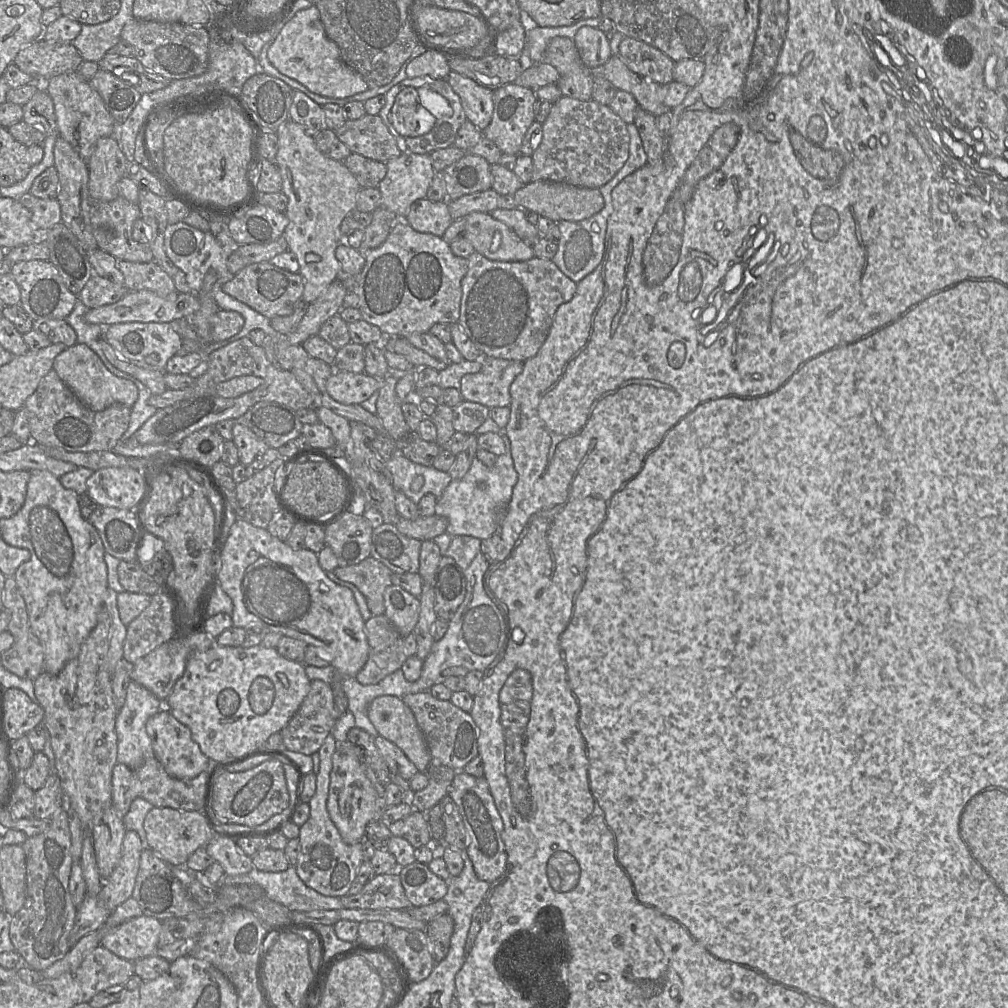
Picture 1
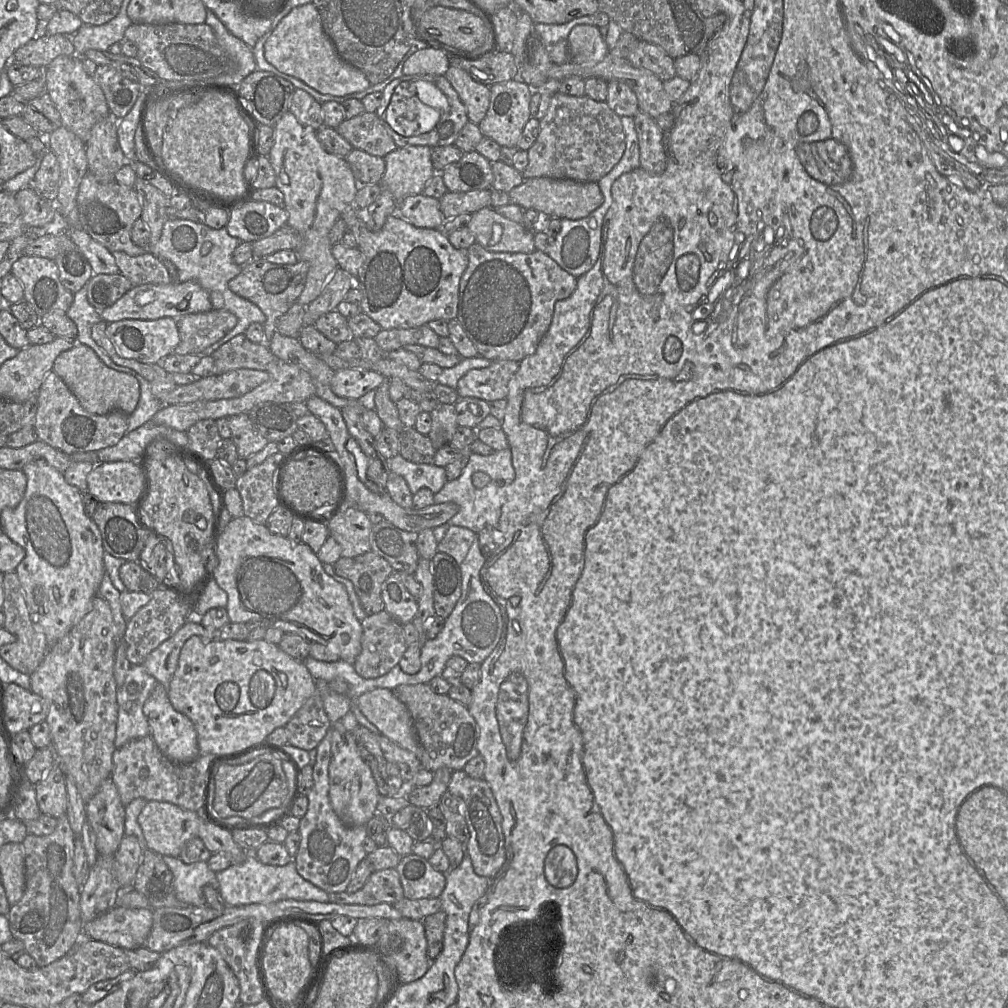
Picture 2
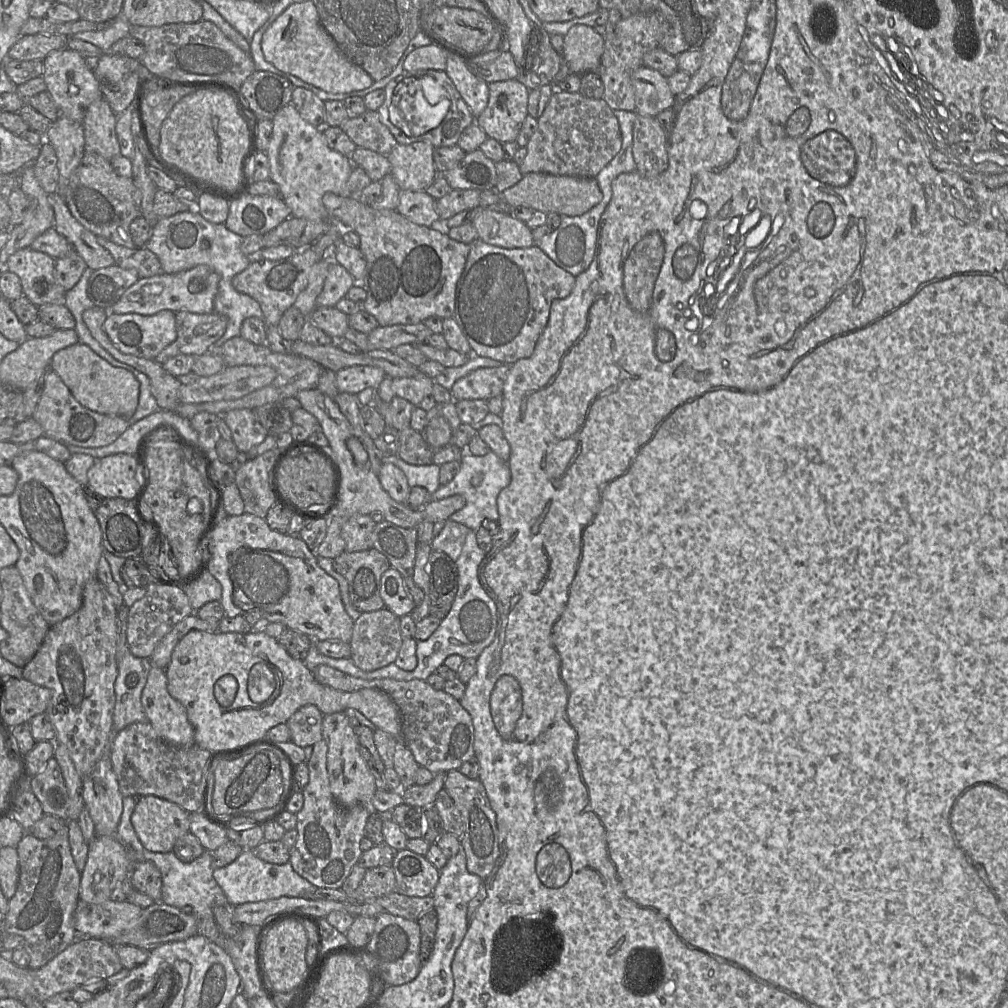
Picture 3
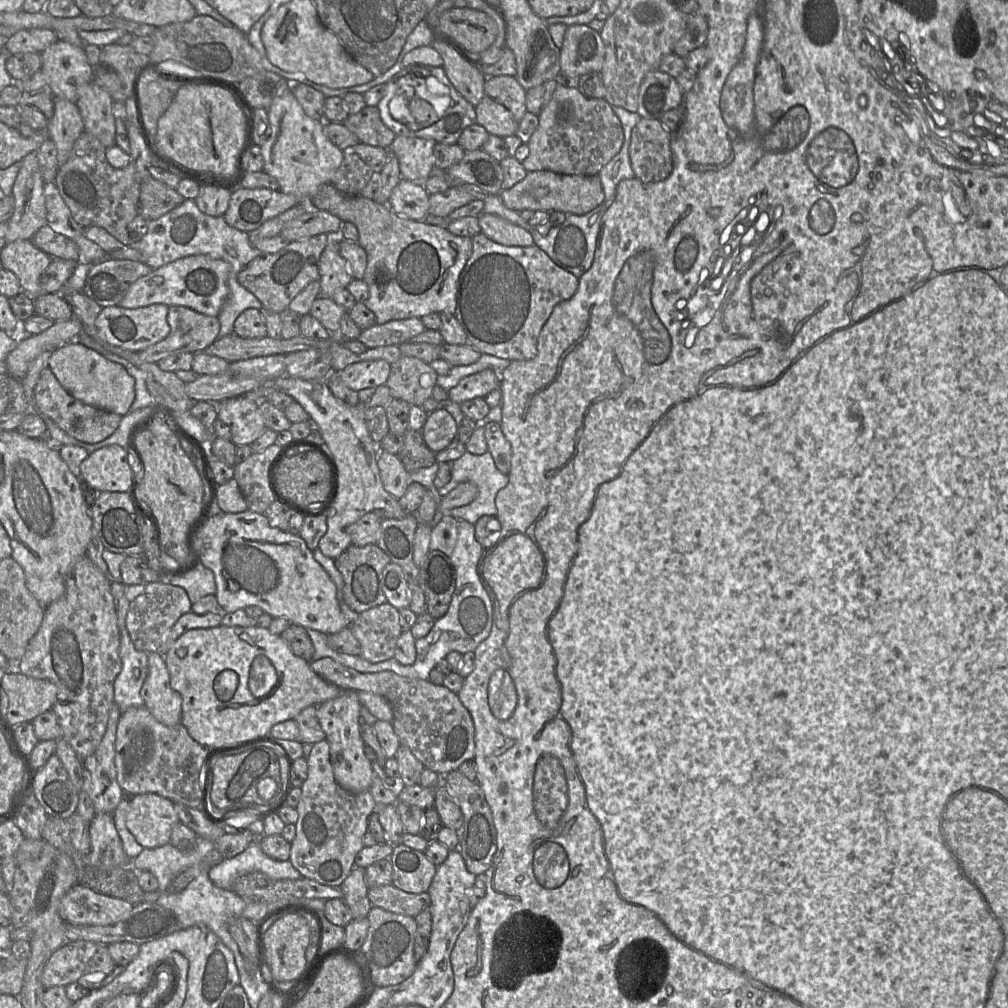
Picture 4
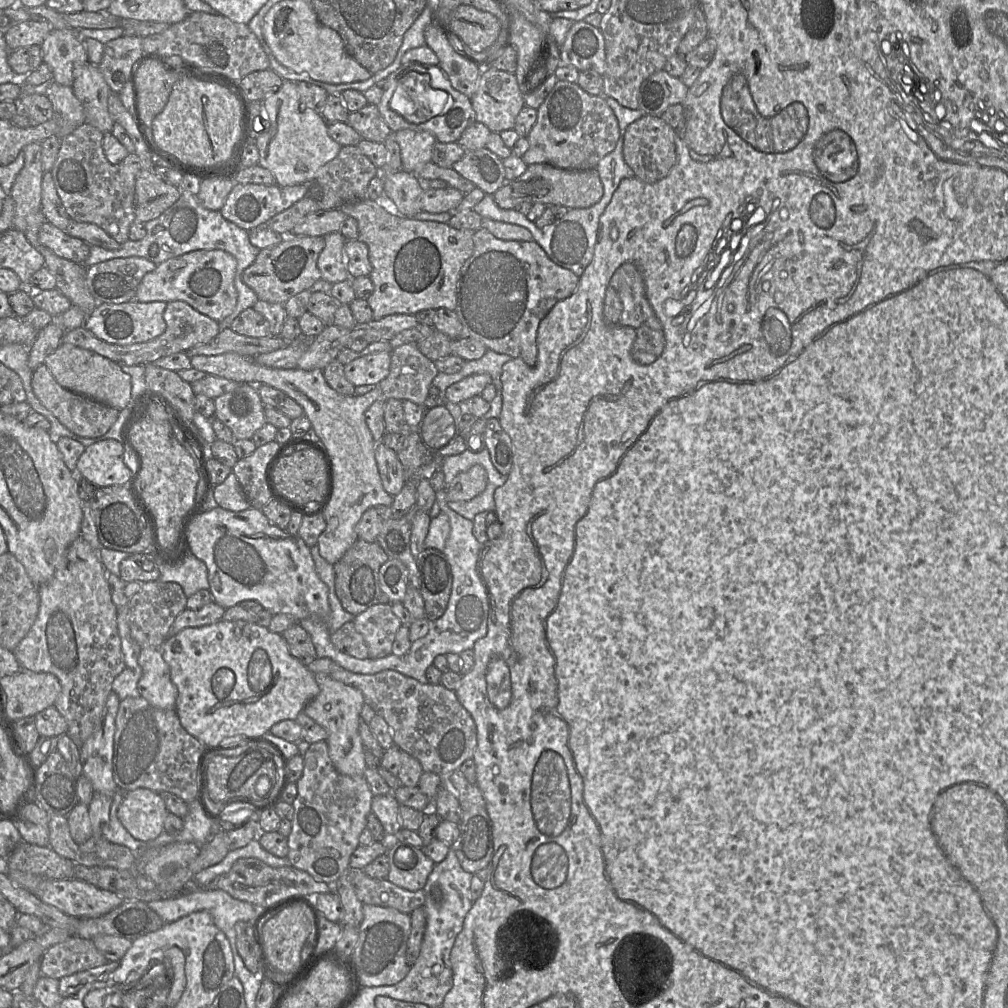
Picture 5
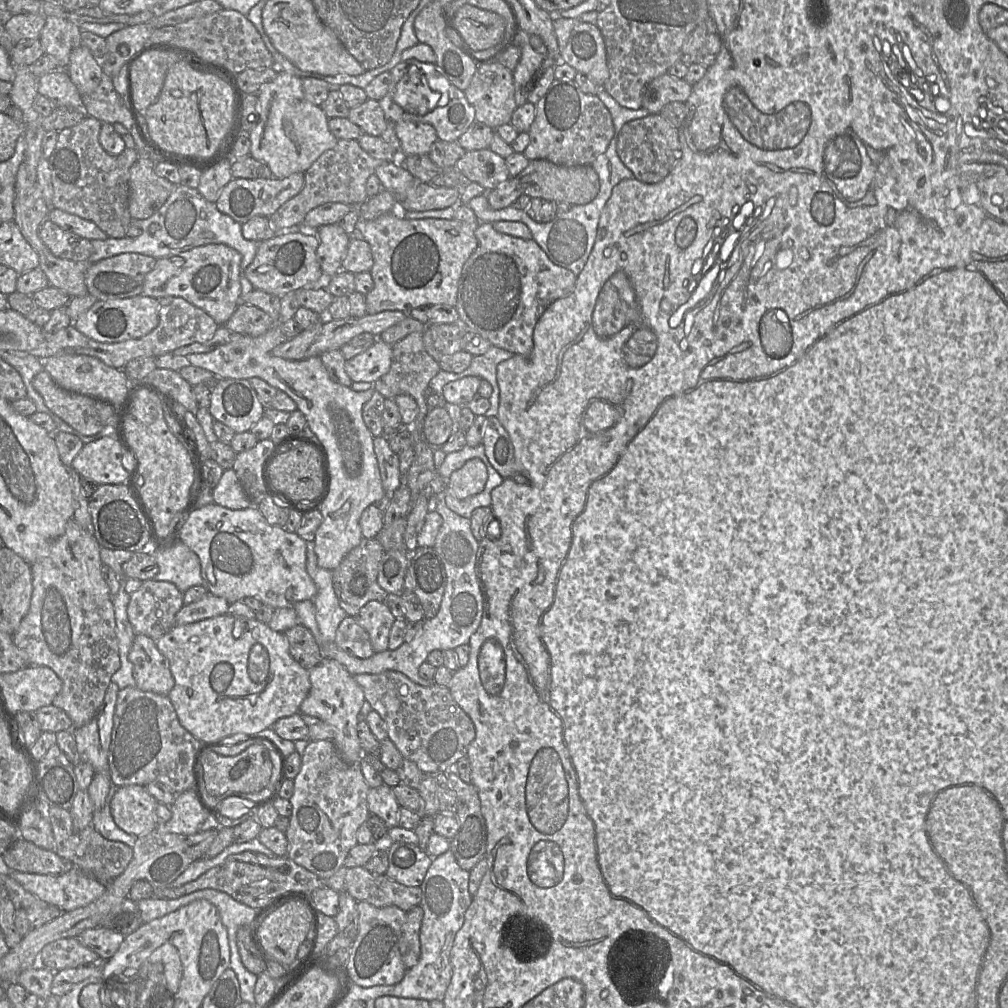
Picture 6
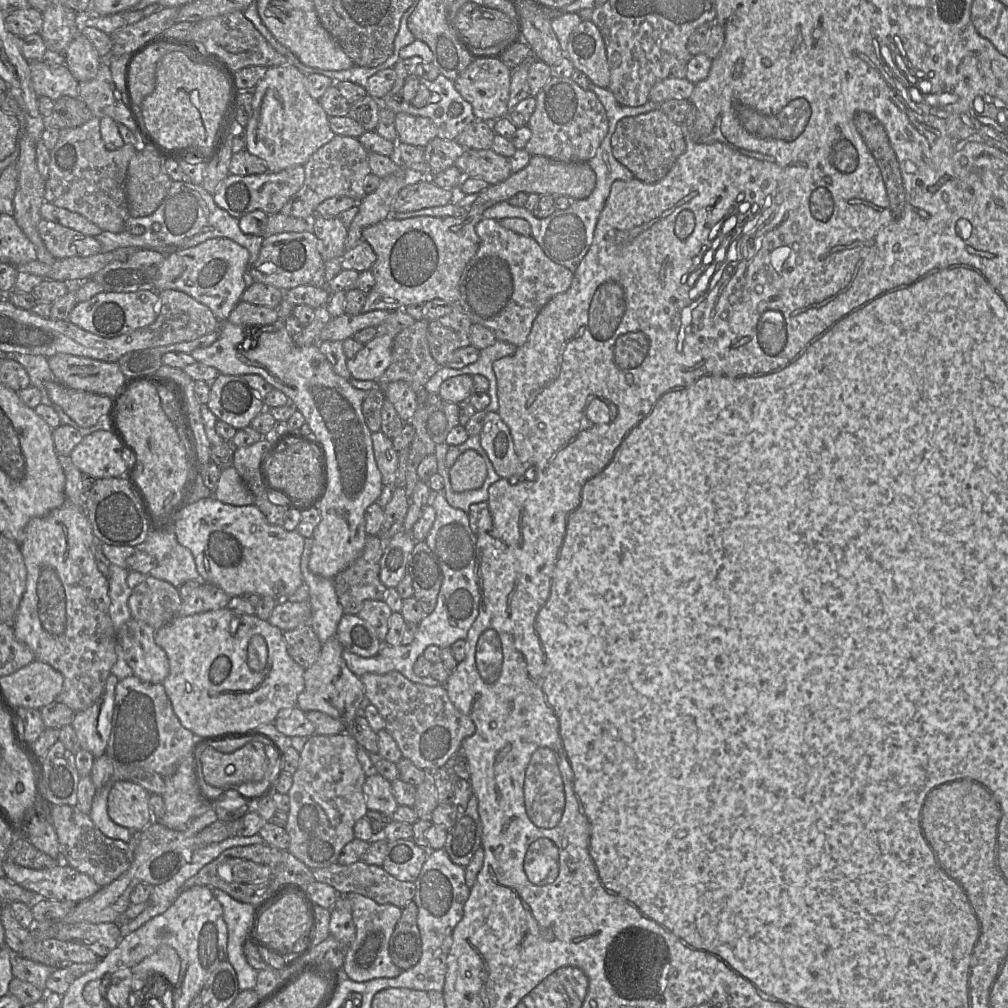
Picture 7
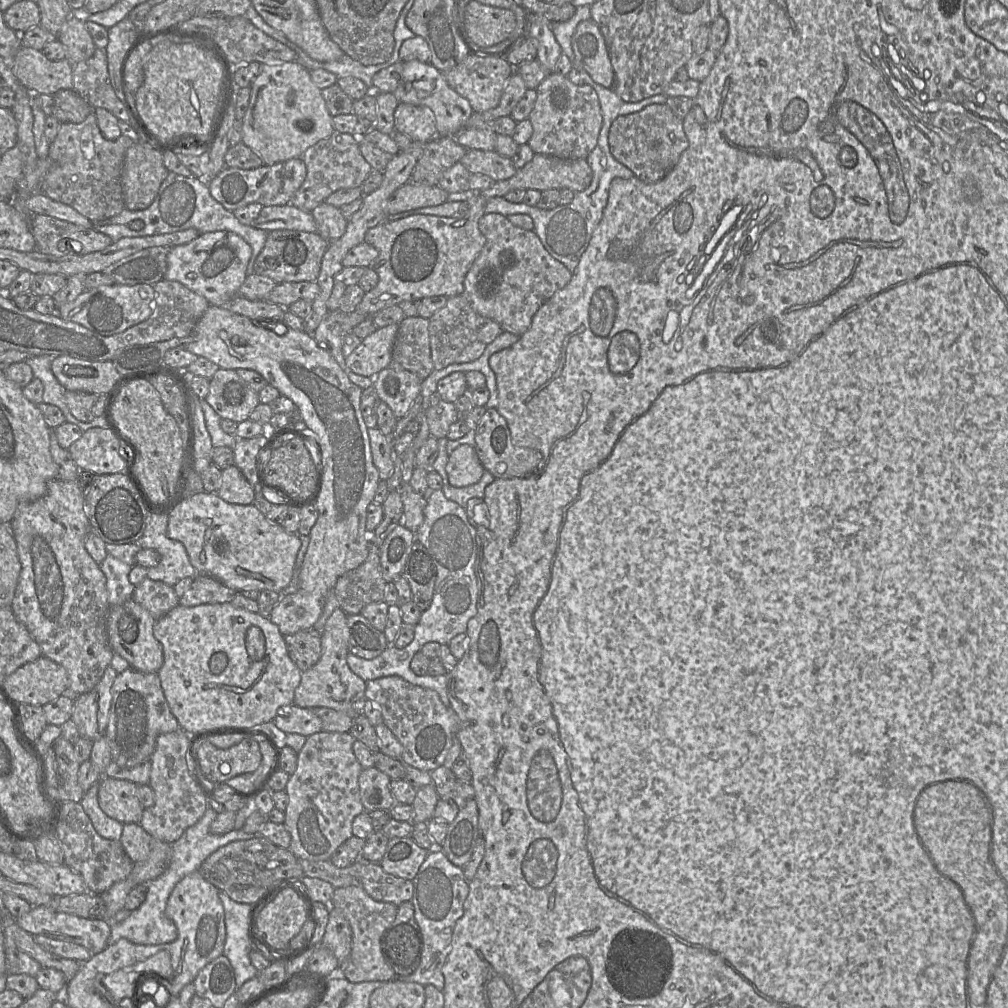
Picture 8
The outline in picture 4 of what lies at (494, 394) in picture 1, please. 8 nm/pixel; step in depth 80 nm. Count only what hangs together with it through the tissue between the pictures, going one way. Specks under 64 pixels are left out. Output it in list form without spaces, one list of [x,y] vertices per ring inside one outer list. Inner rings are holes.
[[[487,368],[463,377],[459,383],[448,391],[448,399],[461,404],[473,398],[484,398],[492,390],[499,388],[500,374]]]

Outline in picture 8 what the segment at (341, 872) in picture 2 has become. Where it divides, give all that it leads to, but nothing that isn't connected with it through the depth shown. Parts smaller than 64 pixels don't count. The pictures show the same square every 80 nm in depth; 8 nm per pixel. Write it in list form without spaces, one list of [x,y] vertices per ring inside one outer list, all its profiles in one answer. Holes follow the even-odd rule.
[[[320,731],[308,736],[304,746],[298,752],[297,768],[289,776],[285,788],[288,805],[284,812],[284,825],[291,836],[289,850],[298,859],[330,861],[335,850],[353,836],[353,820],[364,812],[359,792],[359,775],[363,768],[353,751],[355,741],[350,732]]]

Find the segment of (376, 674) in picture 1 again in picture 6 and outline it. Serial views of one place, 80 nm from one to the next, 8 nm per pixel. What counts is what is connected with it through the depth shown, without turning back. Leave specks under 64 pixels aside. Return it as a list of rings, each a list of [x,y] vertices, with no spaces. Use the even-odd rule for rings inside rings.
[[[369,601],[355,619],[369,634],[375,653],[388,649],[390,629],[396,618],[384,602]]]

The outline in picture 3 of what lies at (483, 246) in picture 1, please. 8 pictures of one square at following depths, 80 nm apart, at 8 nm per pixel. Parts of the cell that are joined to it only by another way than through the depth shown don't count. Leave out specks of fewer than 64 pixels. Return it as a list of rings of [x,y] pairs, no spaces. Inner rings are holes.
[[[498,206],[483,208],[472,221],[479,238],[487,244],[501,248],[528,248],[535,245],[532,230],[522,221],[513,217],[510,213],[500,211]]]

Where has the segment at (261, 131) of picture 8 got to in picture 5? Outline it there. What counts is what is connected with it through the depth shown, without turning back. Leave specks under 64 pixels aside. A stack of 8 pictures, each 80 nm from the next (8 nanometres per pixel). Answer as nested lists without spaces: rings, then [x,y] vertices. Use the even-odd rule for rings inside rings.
[[[284,80],[279,90],[265,98],[263,104],[268,125],[254,141],[259,151],[258,164],[270,170],[280,186],[312,182],[317,171],[334,159],[342,147],[329,136],[327,122],[300,101],[295,81]]]

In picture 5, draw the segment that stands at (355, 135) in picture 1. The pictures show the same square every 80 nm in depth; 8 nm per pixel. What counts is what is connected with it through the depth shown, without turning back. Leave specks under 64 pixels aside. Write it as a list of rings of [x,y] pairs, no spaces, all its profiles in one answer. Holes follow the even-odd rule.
[[[370,103],[355,112],[350,112],[347,123],[359,133],[362,139],[372,142],[384,143],[392,133],[378,106]]]

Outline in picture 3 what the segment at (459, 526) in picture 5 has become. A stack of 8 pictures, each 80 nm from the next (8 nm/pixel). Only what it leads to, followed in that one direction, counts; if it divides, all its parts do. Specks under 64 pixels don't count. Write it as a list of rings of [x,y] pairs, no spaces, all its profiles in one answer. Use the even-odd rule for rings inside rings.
[[[471,530],[466,536],[459,558],[455,561],[458,569],[458,589],[451,609],[428,639],[417,641],[416,655],[418,663],[414,670],[405,671],[400,669],[395,663],[391,663],[383,668],[366,672],[359,669],[350,657],[335,659],[322,655],[316,648],[317,640],[312,639],[304,664],[312,673],[317,666],[324,664],[350,676],[365,680],[392,678],[409,681],[413,679],[427,680],[432,673],[436,672],[440,665],[444,664],[445,659],[453,654],[458,654],[464,659],[477,659],[484,648],[492,643],[497,630],[496,605],[483,589],[477,575],[477,567],[484,556],[485,552],[478,546],[476,541],[476,531]]]

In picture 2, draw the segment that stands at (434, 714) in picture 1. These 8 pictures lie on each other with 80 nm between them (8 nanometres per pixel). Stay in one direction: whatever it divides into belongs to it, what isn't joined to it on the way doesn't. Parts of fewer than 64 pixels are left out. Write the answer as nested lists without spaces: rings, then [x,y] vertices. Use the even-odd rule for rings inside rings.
[[[403,684],[392,691],[406,705],[412,716],[421,745],[422,768],[431,772],[443,767],[453,771],[464,771],[466,763],[479,755],[479,728],[466,706],[450,698],[448,694],[436,694],[428,684]]]

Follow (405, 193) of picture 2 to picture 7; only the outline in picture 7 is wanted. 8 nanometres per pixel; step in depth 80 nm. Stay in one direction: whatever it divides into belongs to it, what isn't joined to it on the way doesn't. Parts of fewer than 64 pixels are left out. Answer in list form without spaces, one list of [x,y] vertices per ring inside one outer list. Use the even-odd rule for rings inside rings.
[[[398,113],[395,116],[395,127],[398,141],[424,148],[437,137],[437,128],[429,118]]]

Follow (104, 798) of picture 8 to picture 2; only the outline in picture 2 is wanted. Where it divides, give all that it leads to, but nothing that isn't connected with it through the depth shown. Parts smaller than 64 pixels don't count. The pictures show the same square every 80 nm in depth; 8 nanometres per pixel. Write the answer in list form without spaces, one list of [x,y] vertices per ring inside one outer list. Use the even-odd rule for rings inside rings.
[[[148,801],[138,816],[147,848],[161,856],[179,857],[187,841],[198,837],[204,819],[201,811],[189,811],[168,802]]]

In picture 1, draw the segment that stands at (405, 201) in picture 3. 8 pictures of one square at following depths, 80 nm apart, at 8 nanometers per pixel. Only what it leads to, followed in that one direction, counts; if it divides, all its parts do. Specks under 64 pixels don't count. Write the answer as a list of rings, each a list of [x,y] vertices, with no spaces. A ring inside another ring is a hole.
[[[427,198],[416,200],[406,216],[408,224],[416,231],[442,237],[453,219],[448,202],[433,202]]]

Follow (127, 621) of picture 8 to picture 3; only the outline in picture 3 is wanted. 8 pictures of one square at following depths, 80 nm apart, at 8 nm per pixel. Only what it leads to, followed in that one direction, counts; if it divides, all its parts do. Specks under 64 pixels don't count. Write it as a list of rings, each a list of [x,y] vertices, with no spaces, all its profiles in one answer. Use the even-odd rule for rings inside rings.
[[[151,665],[141,702],[147,720],[167,744],[184,748],[195,743],[185,707],[168,692],[164,669]]]

